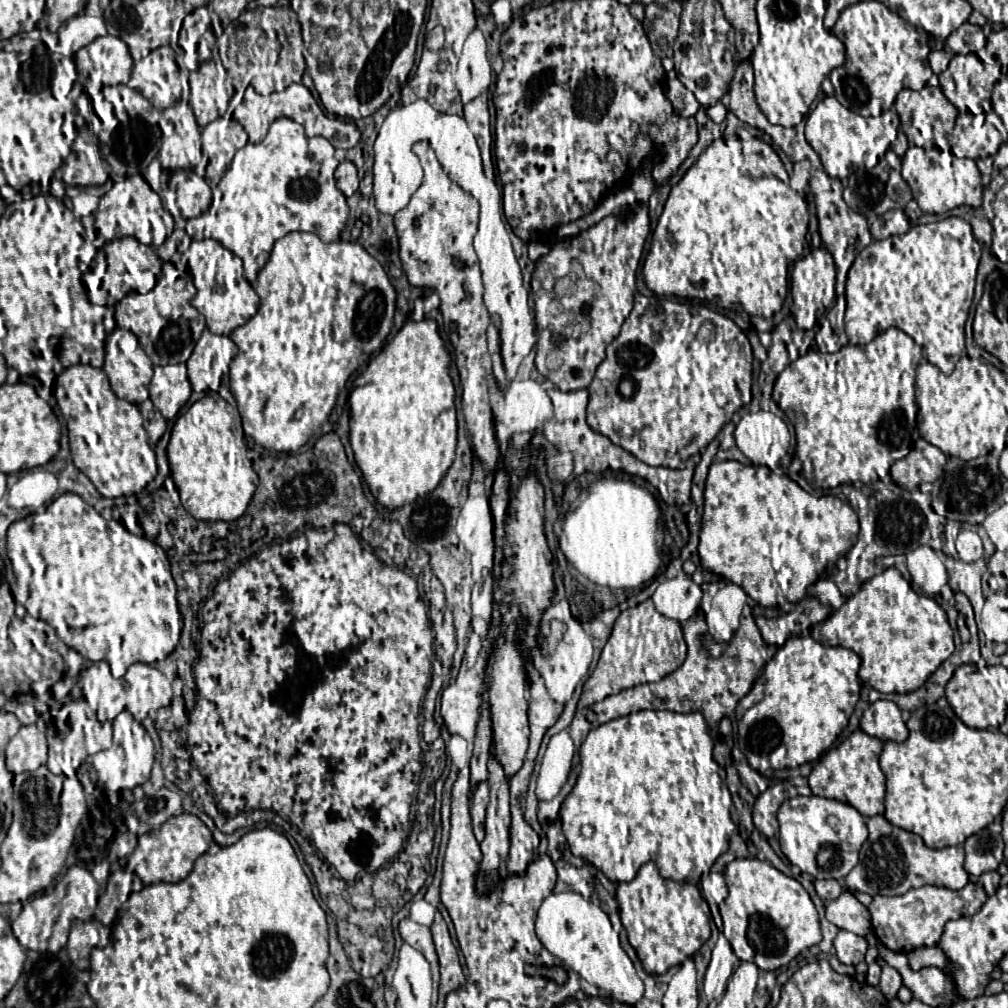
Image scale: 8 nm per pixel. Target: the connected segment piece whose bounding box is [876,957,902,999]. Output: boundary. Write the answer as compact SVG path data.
M878 957L876 961L878 961L878 965L882 967L882 975L880 975L880 991L882 991L888 999L894 999L896 993L898 993L898 989L902 987L902 977L900 977L900 973L898 973L896 969L892 969L890 965L886 965L884 959Z

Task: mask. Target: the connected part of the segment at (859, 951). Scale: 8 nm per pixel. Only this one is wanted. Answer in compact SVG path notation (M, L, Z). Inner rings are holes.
M838 931L836 939L834 939L834 949L836 949L836 955L842 963L856 965L856 963L864 961L868 943L860 935L854 935L850 931Z

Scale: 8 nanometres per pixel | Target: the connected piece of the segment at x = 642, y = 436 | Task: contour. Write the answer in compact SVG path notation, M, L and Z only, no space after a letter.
M638 293L634 297L634 309L632 309L630 317L624 321L620 335L608 345L606 353L608 353L606 359L600 363L600 367L598 367L590 387L588 387L590 401L588 401L588 417L586 417L586 421L588 421L592 431L606 435L614 445L618 445L624 451L632 453L636 459L644 461L646 465L662 465L662 467L678 469L690 455L700 453L718 435L718 431L732 419L732 415L742 405L749 404L752 399L753 351L748 337L728 317L724 317L724 315L720 315L720 313L708 309L706 305L700 305L700 303L696 303L696 307L694 307L692 303L674 303L674 301L668 301L664 297L644 297L644 295Z

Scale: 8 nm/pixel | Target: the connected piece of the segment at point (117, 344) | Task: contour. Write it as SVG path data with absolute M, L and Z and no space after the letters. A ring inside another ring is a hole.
M116 327L108 335L102 369L106 371L110 385L120 399L126 399L126 401L136 403L136 405L140 405L144 399L148 399L148 385L150 385L150 379L152 379L152 361L142 351L142 347L138 345L138 339L134 337L134 333L131 331Z

